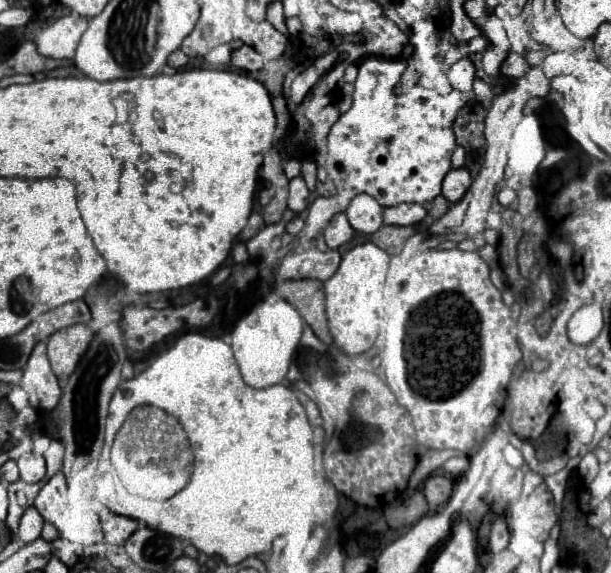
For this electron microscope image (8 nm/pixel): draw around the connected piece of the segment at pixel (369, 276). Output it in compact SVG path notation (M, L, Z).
M373 242L357 244L347 254L343 254L339 270L325 282L329 330L333 334L335 344L347 354L363 354L375 342L379 330L379 316L371 306L377 306L383 298L381 294L385 286L389 260L391 256Z

